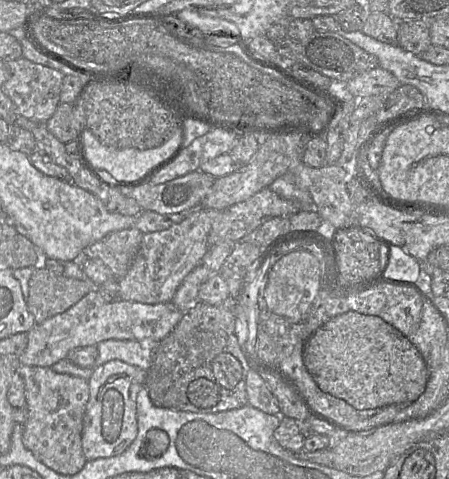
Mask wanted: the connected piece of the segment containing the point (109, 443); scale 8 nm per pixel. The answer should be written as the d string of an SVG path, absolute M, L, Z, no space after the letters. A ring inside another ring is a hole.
M111 360L93 369L88 380L90 397L85 409L82 448L87 461L117 456L134 441L137 432L136 399L148 372L121 360Z

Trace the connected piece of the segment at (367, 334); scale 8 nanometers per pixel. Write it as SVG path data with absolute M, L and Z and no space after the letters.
M348 311L320 326L306 341L303 364L316 385L358 410L414 402L424 392L429 369L418 349L379 316Z

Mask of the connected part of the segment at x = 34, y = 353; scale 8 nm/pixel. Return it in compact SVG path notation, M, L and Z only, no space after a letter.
M96 288L67 311L36 323L27 332L27 346L18 356L23 366L51 367L78 347L97 345L105 340L143 340L160 342L178 324L182 312L171 302L143 304L116 299L106 302Z

